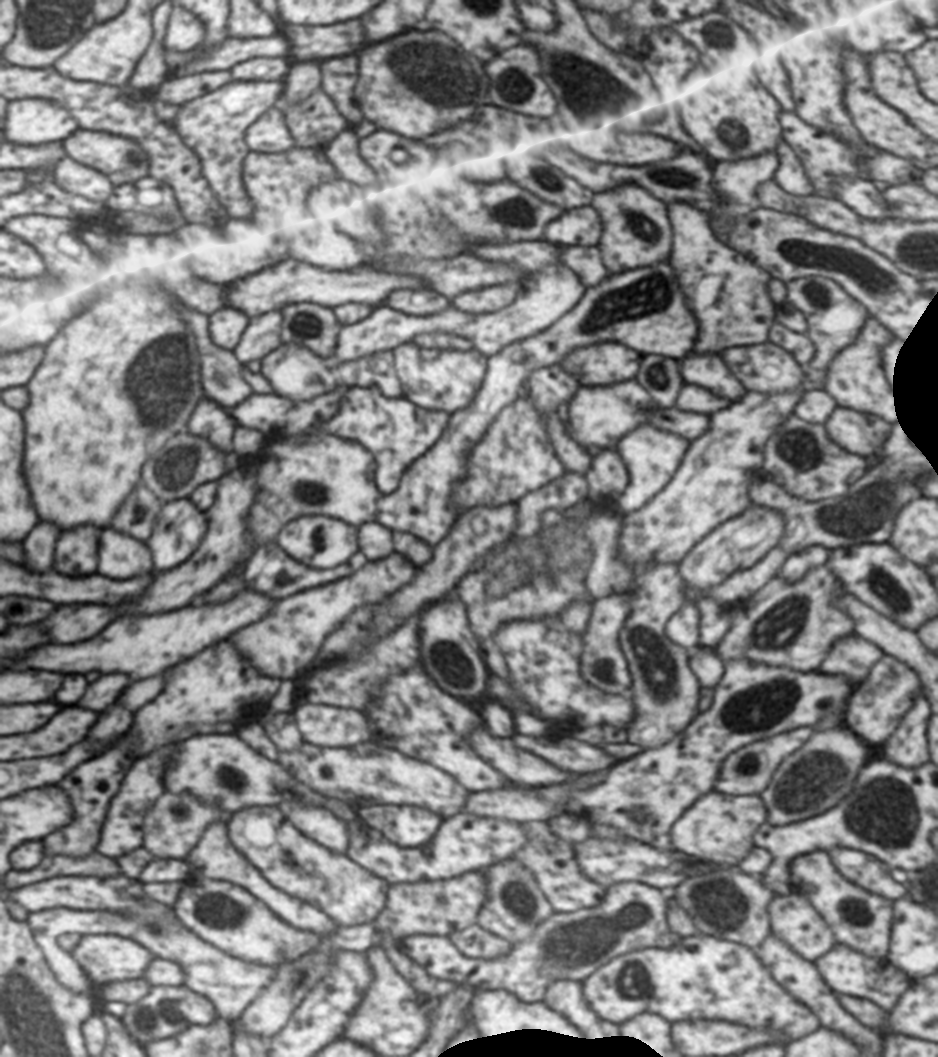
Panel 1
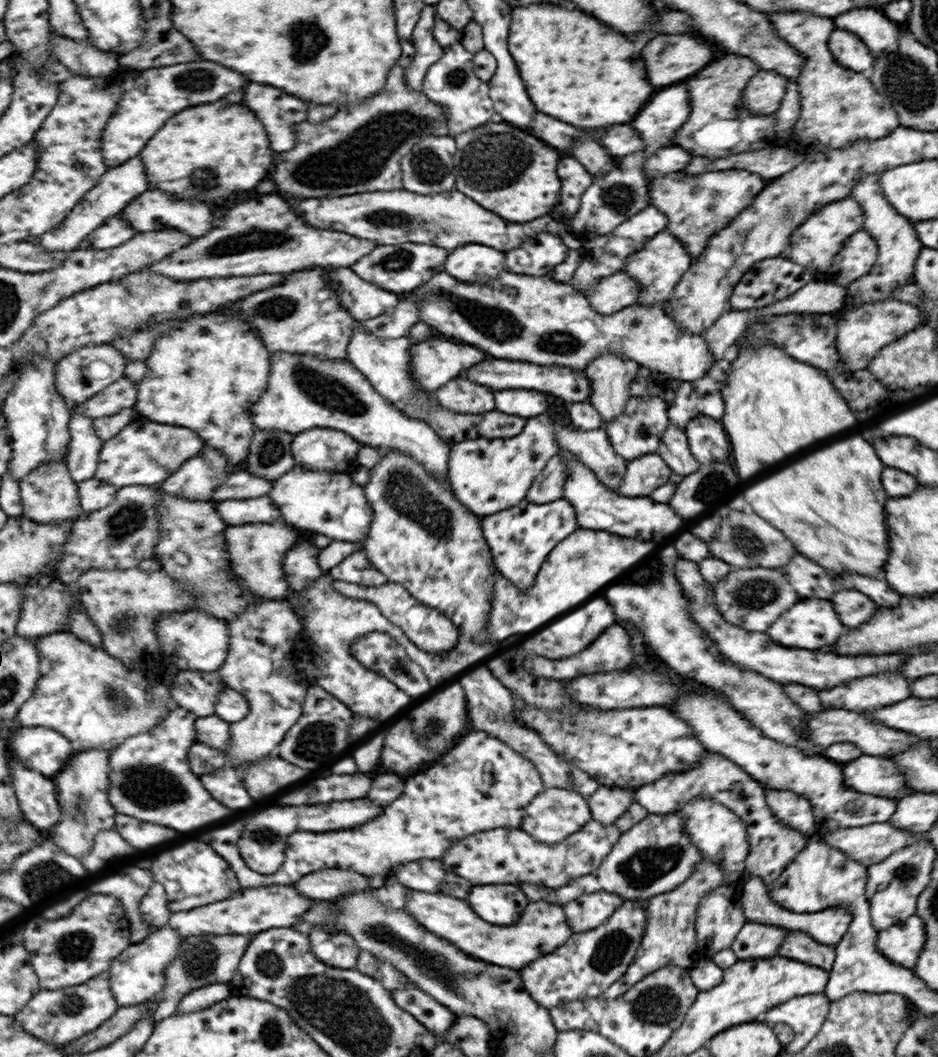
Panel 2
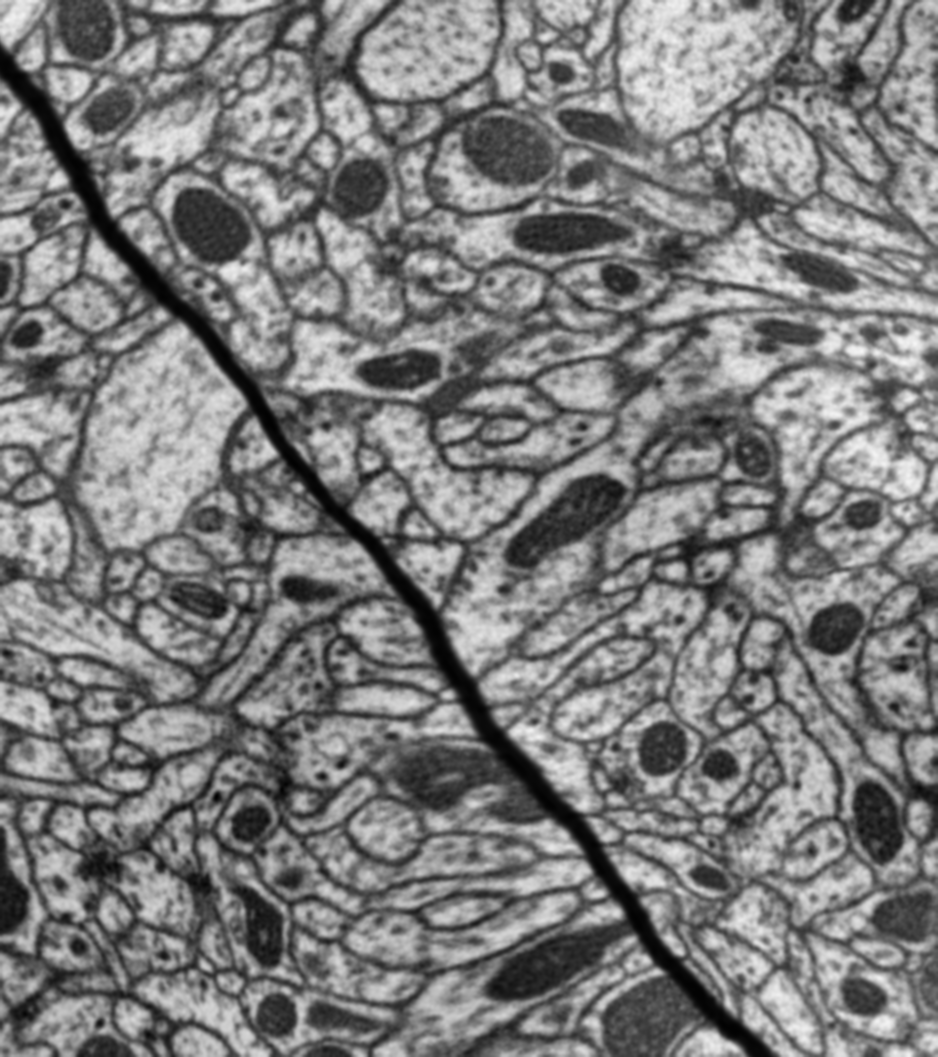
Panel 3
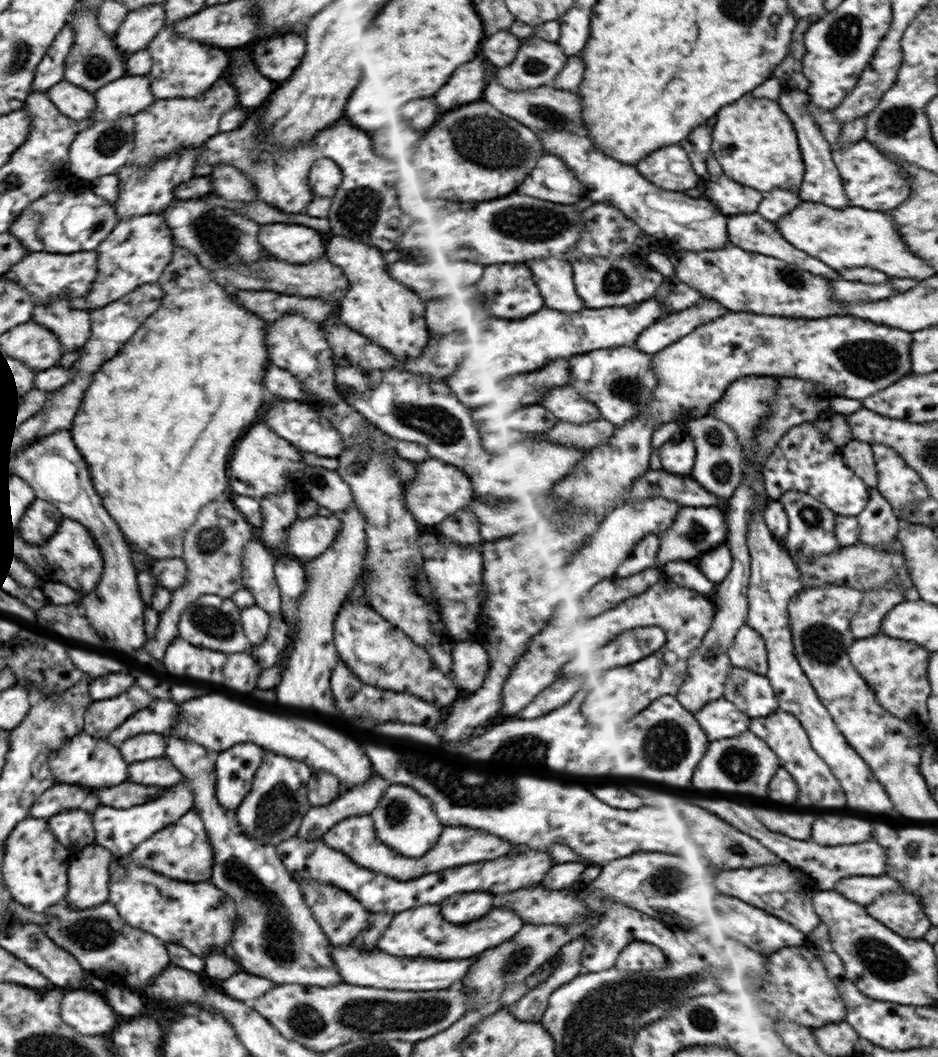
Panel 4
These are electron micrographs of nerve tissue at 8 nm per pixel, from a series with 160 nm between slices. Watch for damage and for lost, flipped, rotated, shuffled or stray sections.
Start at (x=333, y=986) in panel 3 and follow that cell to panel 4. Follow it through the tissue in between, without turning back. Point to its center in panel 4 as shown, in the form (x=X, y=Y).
(x=371, y=969)

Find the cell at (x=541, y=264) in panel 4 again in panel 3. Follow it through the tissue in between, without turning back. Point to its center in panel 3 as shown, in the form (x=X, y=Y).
(x=568, y=313)

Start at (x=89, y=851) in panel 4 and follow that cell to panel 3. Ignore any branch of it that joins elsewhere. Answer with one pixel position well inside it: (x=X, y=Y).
(x=114, y=914)

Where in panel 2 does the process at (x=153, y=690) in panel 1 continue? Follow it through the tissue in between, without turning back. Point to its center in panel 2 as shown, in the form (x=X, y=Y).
(x=724, y=731)

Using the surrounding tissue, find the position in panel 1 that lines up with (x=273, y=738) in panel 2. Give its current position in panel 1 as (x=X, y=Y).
(x=639, y=669)

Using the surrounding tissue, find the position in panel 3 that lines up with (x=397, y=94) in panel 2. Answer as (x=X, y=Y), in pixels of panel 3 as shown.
(x=623, y=104)

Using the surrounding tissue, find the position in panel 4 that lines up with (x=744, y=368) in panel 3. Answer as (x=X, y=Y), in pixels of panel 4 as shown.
(x=705, y=367)

